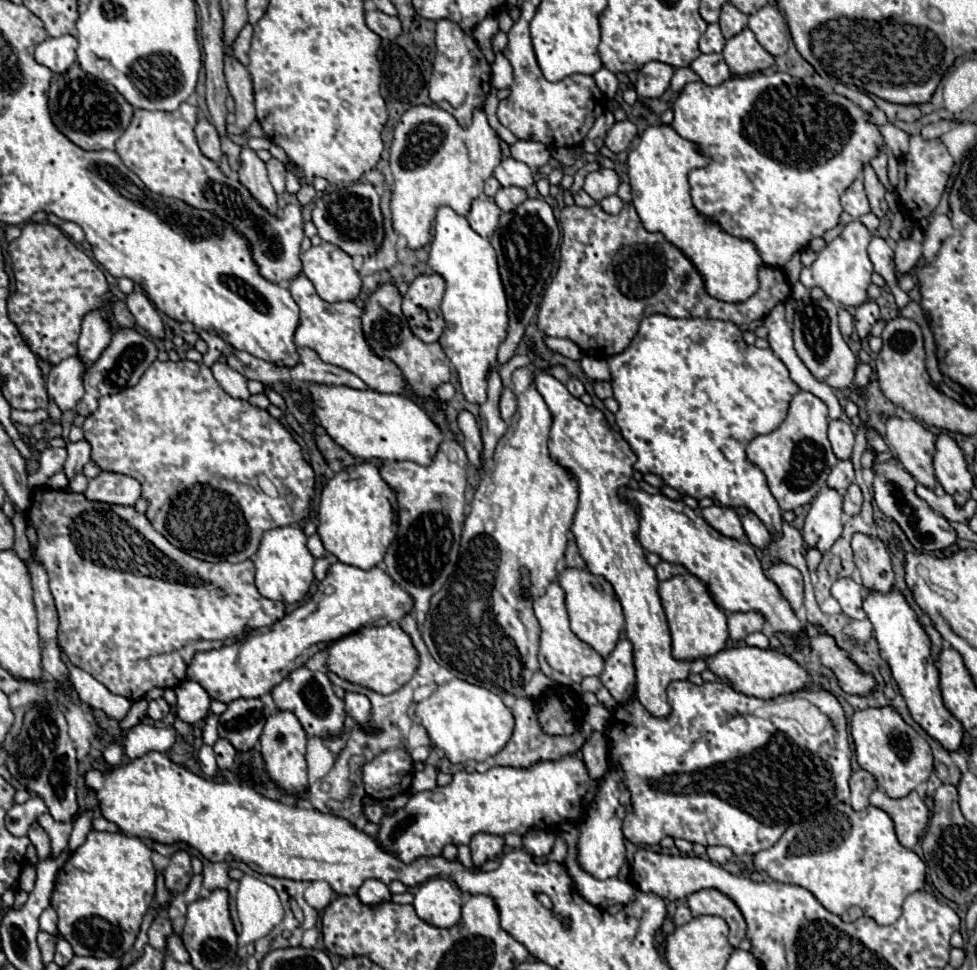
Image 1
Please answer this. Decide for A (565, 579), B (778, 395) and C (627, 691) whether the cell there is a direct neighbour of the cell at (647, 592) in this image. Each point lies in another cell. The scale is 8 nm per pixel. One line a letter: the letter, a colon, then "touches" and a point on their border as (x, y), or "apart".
A: touches (615, 594)
B: touches (635, 455)
C: touches (633, 661)

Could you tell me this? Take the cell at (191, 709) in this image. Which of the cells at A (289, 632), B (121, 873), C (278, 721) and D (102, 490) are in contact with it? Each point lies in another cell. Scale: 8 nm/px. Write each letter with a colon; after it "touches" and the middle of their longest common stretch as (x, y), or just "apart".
A: touches (201, 687)
B: apart
C: apart
D: apart

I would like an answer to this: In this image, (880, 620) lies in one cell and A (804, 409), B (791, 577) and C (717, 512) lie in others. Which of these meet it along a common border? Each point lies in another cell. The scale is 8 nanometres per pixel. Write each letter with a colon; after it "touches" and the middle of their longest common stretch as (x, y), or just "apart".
A: apart
B: apart
C: apart

